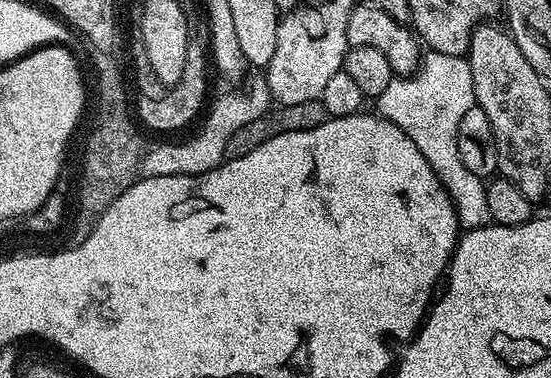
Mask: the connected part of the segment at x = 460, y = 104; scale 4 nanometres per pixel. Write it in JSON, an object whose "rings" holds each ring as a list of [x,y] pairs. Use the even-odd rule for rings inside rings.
{"rings":[[[432,51],[421,58],[417,72],[394,76],[393,82],[375,99],[375,109],[395,127],[399,127],[419,147],[423,159],[431,163],[437,177],[449,190],[449,197],[457,212],[457,223],[462,230],[478,229],[491,222],[487,207],[486,182],[479,175],[467,171],[459,159],[459,123],[475,103],[475,87],[471,83],[471,67],[464,56],[443,55]]]}

